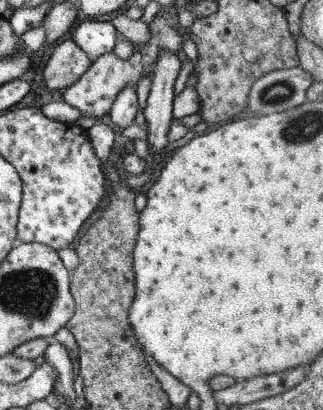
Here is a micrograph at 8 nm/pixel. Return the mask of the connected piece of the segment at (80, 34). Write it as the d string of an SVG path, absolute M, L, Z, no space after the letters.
M82 20L68 33L72 40L93 62L99 55L112 52L116 30L112 22Z

